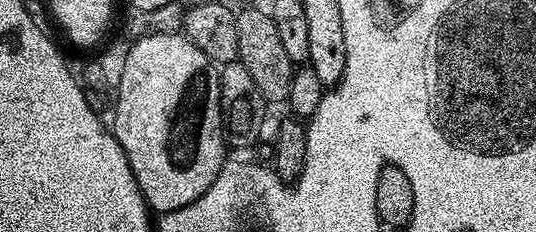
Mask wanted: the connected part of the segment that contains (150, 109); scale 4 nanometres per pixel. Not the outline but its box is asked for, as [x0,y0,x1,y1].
[110,32,226,214]

